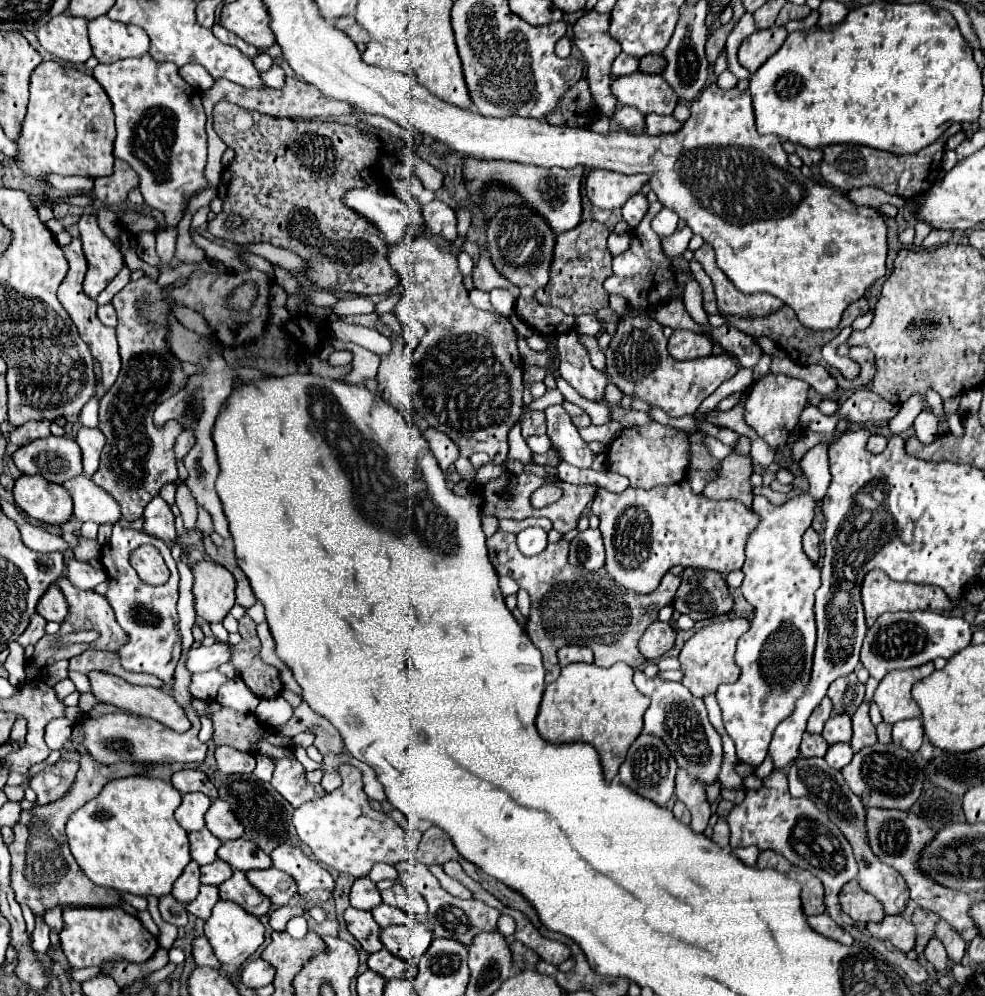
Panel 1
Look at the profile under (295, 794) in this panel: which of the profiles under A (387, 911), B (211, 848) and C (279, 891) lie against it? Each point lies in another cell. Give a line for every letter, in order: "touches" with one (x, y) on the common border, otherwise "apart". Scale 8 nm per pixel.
A: apart
B: apart
C: apart

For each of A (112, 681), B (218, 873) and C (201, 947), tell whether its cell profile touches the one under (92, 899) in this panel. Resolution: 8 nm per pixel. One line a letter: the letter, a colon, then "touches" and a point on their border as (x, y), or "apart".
A: touches (112, 704)
B: apart
C: apart

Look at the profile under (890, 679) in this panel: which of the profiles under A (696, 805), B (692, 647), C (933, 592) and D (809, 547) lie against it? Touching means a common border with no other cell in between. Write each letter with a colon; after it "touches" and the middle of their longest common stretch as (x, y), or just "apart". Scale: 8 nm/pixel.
A: apart
B: apart
C: apart
D: apart

